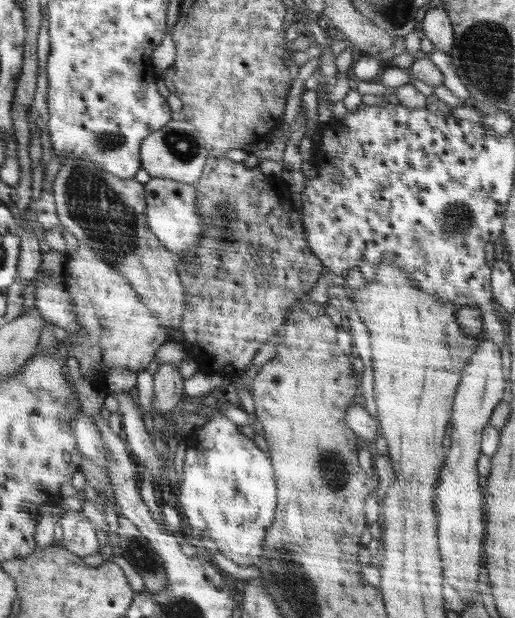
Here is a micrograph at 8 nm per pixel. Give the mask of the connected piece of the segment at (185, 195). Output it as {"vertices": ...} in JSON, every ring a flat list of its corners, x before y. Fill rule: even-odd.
{"vertices":[[152,178,144,185,147,192,147,214,149,229,161,241,161,245,182,259,193,257,195,243,201,237,203,225,197,214,197,185,185,184,168,178]]}

